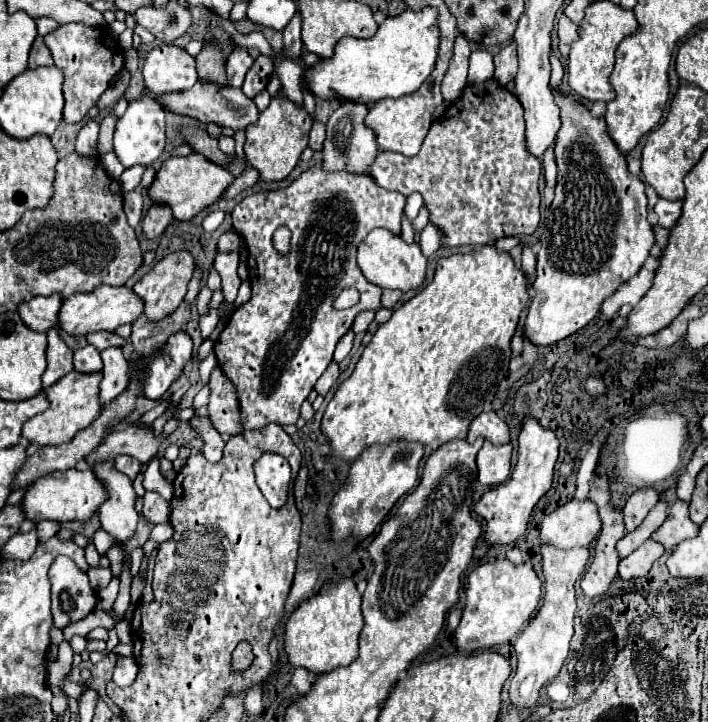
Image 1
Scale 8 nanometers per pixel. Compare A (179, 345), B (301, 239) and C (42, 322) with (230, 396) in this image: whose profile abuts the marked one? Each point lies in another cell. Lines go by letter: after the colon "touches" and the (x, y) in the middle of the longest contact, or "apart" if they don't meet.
A: apart
B: touches (236, 391)
C: apart

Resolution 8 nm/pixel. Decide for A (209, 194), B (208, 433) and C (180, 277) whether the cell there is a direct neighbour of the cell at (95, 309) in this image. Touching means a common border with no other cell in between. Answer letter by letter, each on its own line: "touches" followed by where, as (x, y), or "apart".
A: apart
B: apart
C: touches (139, 300)

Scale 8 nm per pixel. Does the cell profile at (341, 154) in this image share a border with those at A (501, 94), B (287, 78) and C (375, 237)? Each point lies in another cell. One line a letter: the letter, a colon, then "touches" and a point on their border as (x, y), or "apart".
A: touches (373, 161)
B: apart
C: apart

